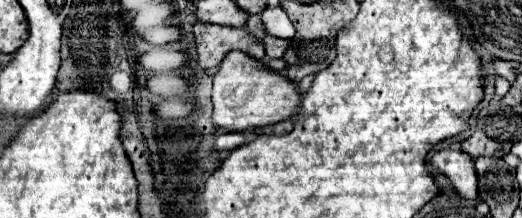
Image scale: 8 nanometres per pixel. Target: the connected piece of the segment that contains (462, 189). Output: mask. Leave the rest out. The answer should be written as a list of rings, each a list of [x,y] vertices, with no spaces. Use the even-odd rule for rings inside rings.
[[[444,148],[436,152],[430,164],[440,170],[456,188],[458,196],[462,198],[478,198],[478,182],[474,182],[474,160],[472,156]]]

